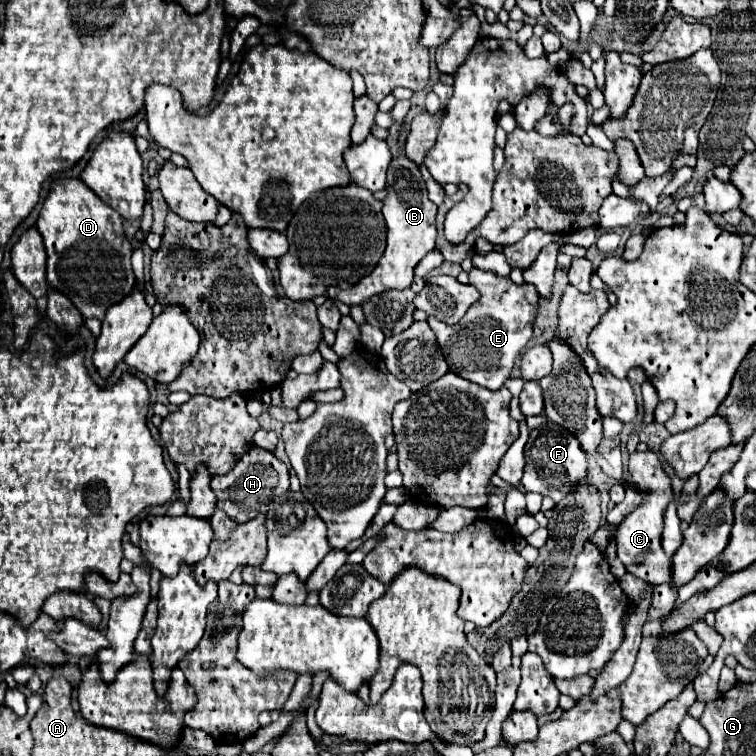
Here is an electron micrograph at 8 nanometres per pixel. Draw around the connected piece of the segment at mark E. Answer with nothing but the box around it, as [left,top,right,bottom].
[427,269,539,391]

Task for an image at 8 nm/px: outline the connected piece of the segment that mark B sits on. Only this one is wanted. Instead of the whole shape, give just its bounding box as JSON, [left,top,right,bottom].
[327,151,437,305]

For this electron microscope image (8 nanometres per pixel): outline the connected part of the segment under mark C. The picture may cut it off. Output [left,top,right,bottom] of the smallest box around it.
[605,451,673,585]

